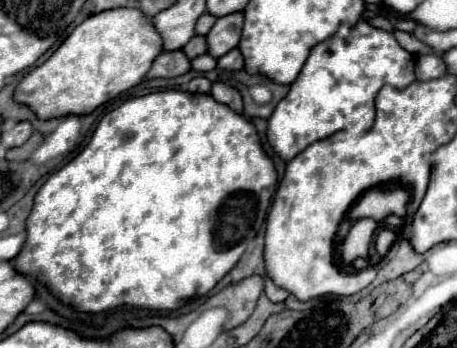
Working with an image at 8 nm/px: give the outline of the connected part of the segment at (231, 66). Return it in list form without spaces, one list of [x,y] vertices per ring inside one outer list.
[[[236,47],[236,49],[232,49],[230,53],[226,53],[224,57],[220,57],[220,59],[218,59],[218,67],[220,67],[220,69],[228,69],[228,71],[238,71],[238,69],[242,69],[242,67],[244,67],[244,57],[242,57],[240,49]]]

